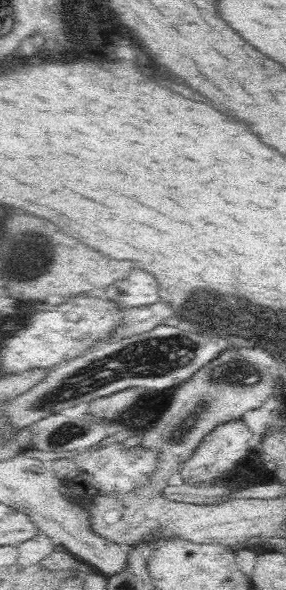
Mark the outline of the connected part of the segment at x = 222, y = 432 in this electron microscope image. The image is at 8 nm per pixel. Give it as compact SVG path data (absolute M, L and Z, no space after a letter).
M231 421L219 425L214 431L211 431L203 440L198 443L196 451L188 459L184 459L180 471L180 479L186 485L198 485L198 483L214 483L216 479L226 477L248 453L248 441L252 439L251 430L243 421Z

